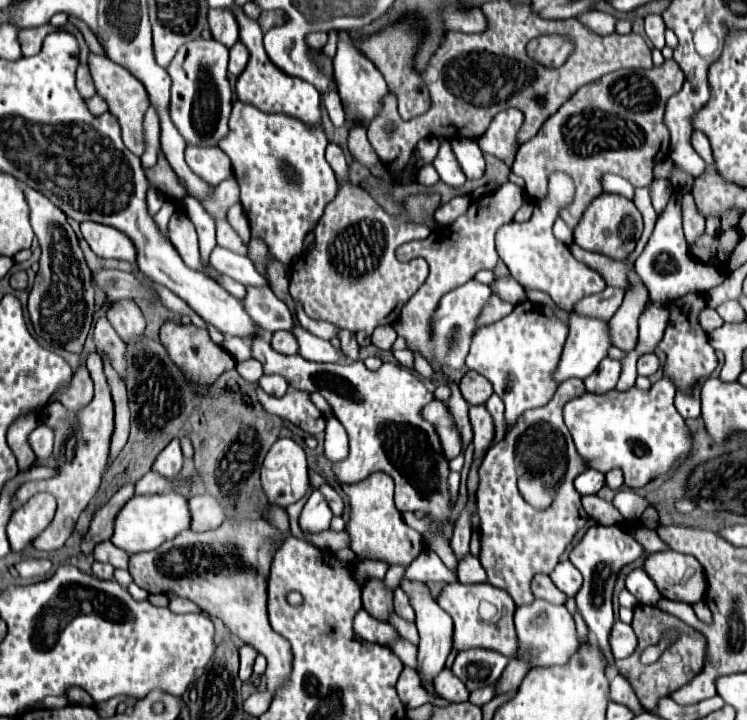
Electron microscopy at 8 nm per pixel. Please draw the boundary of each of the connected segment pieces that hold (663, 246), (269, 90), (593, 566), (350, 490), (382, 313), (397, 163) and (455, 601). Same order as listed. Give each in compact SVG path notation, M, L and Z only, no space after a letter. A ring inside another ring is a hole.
M674 167L670 181L672 181L674 193L668 201L668 207L658 217L654 233L650 235L642 255L636 259L636 273L646 285L652 301L674 301L690 291L710 291L712 287L720 285L726 279L724 271L718 271L716 267L710 267L710 265L702 265L688 255L688 243L682 233L682 211L680 211L678 197L682 197L690 189L690 183L688 181L684 183L684 175L682 171L678 171L678 167Z
M238 11L238 23L240 23L240 41L250 51L248 65L242 71L242 75L238 77L238 81L236 81L238 99L244 101L244 103L252 103L252 105L256 105L258 109L262 109L266 113L288 113L290 117L300 119L308 127L318 127L318 123L322 123L318 89L312 83L304 81L304 79L286 75L284 71L280 71L268 59L268 55L264 51L264 43L262 43L262 31L260 31L256 21L250 21L242 11ZM294 101L296 101L296 109L294 109Z
M594 525L590 527L582 541L570 551L570 561L572 565L584 575L584 585L582 589L578 591L576 595L576 605L578 605L578 611L582 615L582 619L586 621L588 629L590 629L590 635L594 637L596 645L600 647L600 651L604 653L606 657L606 669L614 669L614 655L610 651L610 631L612 631L612 625L614 625L614 611L612 611L612 593L614 593L614 585L616 585L616 579L618 579L618 573L624 565L636 561L638 557L642 557L646 553L646 549L634 539L632 531L630 529L624 529L620 525L610 525L610 527L604 527L604 525Z
M374 473L358 483L338 483L350 499L350 521L346 531L350 533L350 549L356 555L370 559L386 559L390 565L402 563L408 565L416 559L424 547L418 531L408 527L402 519L402 513L394 505L394 481L386 473Z
M344 183L334 201L326 205L324 215L314 229L314 235L314 249L306 253L304 265L292 265L290 275L290 295L302 303L310 319L322 319L342 329L350 329L352 333L360 329L372 333L380 325L396 323L402 307L410 301L410 297L420 289L420 285L428 277L429 267L425 260L417 263L400 263L394 259L394 251L406 241L424 239L426 235L430 235L430 227L388 215L370 197L368 191L358 191L358 187L352 187L350 183Z
M494 1L494 3L484 3L482 5L482 11L484 11L484 17L488 21L486 31L482 31L482 33L448 31L444 43L432 55L432 59L428 61L426 69L420 71L420 77L422 77L424 85L430 91L430 99L432 99L430 109L426 113L410 119L410 121L404 121L398 115L398 99L396 99L396 95L394 93L388 93L382 99L382 107L380 107L378 115L372 119L370 127L368 127L368 141L370 141L370 145L374 147L378 159L386 165L388 173L392 175L392 179L396 183L400 183L400 185L412 185L412 183L416 183L416 175L412 173L412 167L414 167L416 145L418 145L418 141L421 139L438 137L438 135L444 135L444 137L450 137L450 139L482 137L486 133L486 129L488 129L488 125L490 125L490 121L494 119L496 113L500 113L504 109L510 109L510 107L516 107L516 109L522 109L524 111L524 117L526 117L526 121L522 125L522 131L520 131L518 137L522 141L528 141L528 139L532 139L538 133L538 129L544 125L544 121L550 115L554 115L582 85L592 83L592 81L600 79L602 75L612 73L616 69L652 69L654 67L650 47L636 33L630 33L630 35L612 33L612 35L602 37L602 35L590 31L578 19L566 19L566 21L542 19L538 13L532 11L532 5L530 3ZM542 33L562 33L562 35L568 35L570 39L574 39L576 51L566 59L564 65L560 65L560 67L544 67L542 63L534 61L526 53L528 41L534 39L534 37L538 37L538 35L542 35ZM388 121L396 123L394 135L388 135L386 129L384 129L384 125Z
M450 583L442 589L438 597L438 605L444 607L444 611L454 619L454 647L462 651L462 647L490 647L496 651L502 651L508 659L518 655L520 643L514 629L514 611L516 603L514 599L500 587L492 587L490 583L482 585L462 585L462 583ZM482 601L488 601L496 607L496 613L486 621L482 619L478 607Z

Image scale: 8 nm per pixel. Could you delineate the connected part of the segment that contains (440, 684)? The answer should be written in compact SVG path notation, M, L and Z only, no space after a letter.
M444 667L434 677L434 687L436 687L436 693L442 699L448 699L448 701L454 701L454 703L468 701L468 697L470 697L470 691L466 689L466 685L458 677L454 677L454 673L448 667Z

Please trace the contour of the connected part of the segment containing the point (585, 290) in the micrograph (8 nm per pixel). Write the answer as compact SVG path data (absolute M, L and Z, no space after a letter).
M554 173L550 185L550 197L536 203L530 219L526 223L510 221L502 225L496 233L496 251L500 259L506 263L506 267L510 269L510 273L514 275L514 279L518 279L518 283L528 291L534 289L548 293L552 301L564 311L570 311L570 307L578 299L586 295L594 295L606 287L598 271L576 261L570 249L552 235L552 227L558 217L558 211L562 209L562 205L570 203L572 197L574 197L574 185L570 183L570 177L566 177L564 173Z

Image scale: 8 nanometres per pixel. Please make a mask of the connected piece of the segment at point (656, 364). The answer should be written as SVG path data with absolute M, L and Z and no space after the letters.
M644 353L640 359L638 359L638 375L654 375L658 369L662 367L660 359L656 357L656 353Z

